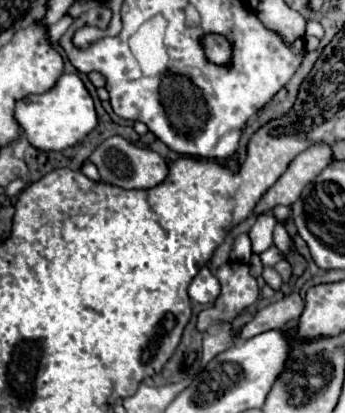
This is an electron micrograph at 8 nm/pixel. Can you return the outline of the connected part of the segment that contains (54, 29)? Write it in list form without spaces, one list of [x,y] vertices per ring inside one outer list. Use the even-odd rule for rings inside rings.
[[[63,16],[59,22],[55,22],[49,30],[51,30],[51,42],[59,42],[59,38],[65,34],[65,30],[71,26],[73,16]]]

